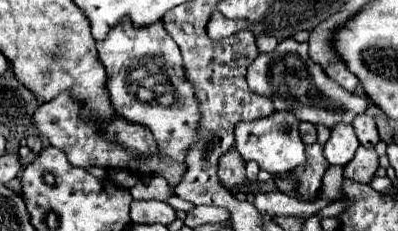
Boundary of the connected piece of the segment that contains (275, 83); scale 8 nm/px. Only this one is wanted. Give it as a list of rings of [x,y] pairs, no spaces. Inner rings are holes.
[[[286,39],[278,43],[272,53],[260,53],[254,63],[248,67],[248,87],[252,93],[272,99],[276,111],[296,113],[300,121],[308,121],[312,125],[324,125],[330,131],[338,123],[350,125],[354,117],[362,115],[368,107],[368,101],[346,93],[338,83],[330,81],[318,65],[314,65],[308,57],[308,43],[298,43],[294,39]]]

